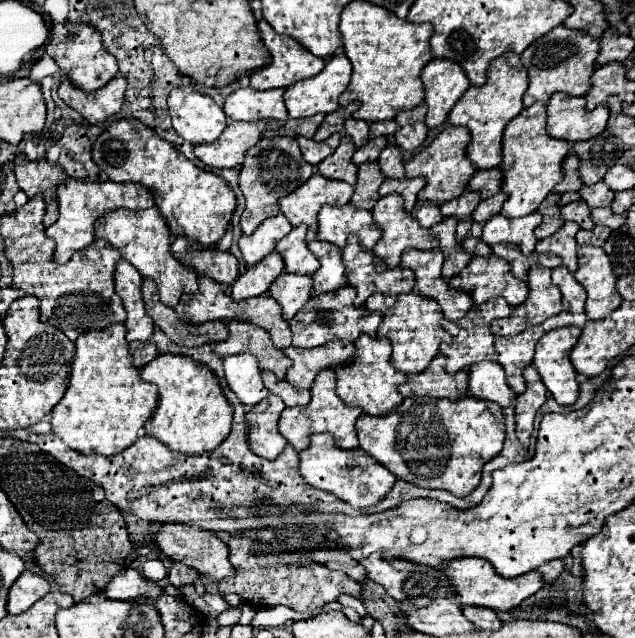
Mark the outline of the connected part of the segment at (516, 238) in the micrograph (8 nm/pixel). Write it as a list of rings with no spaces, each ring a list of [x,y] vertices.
[[[537,212],[523,216],[523,218],[505,218],[505,216],[493,216],[485,222],[481,240],[489,246],[493,244],[515,244],[519,250],[529,256],[535,250],[537,238],[533,236],[533,230],[541,224],[541,216]]]

